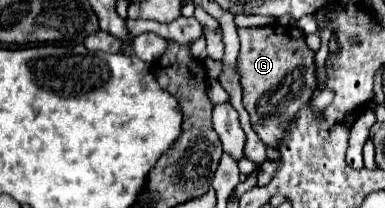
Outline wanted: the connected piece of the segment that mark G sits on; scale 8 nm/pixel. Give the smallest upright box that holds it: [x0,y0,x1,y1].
[236,24,314,148]

